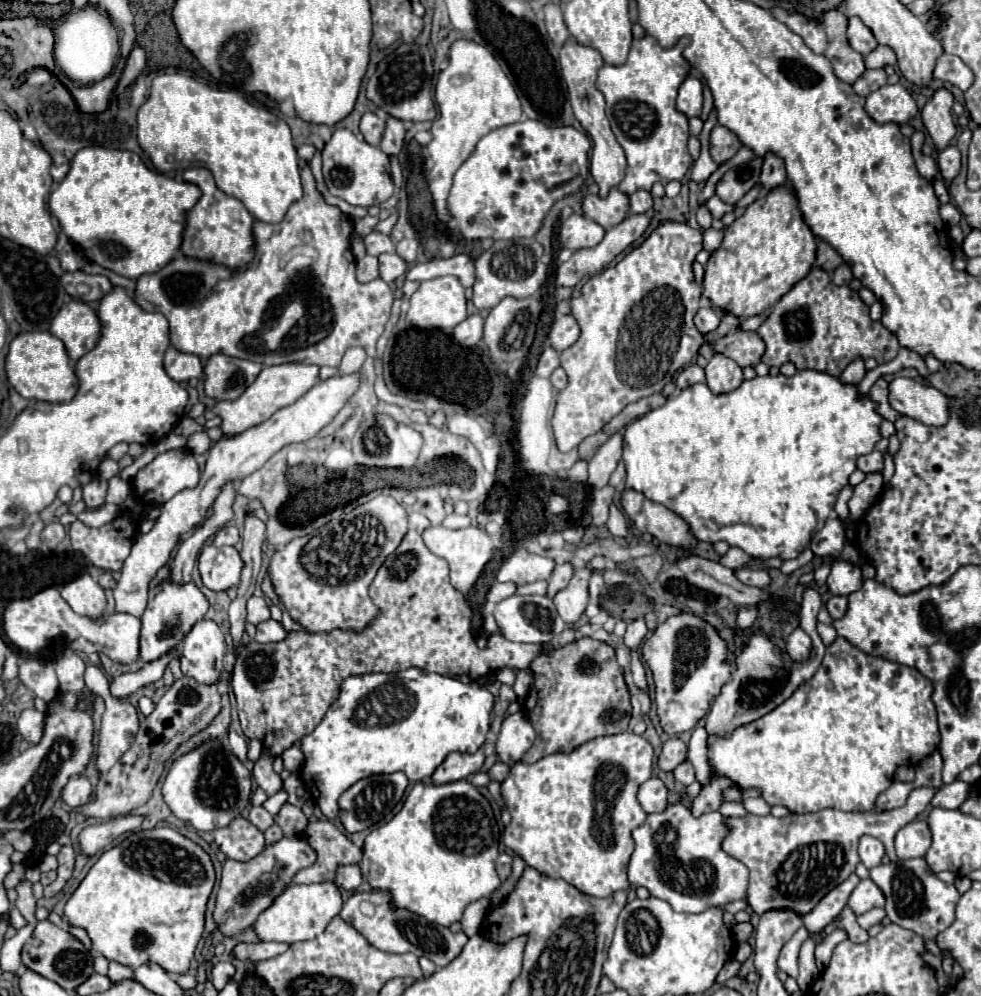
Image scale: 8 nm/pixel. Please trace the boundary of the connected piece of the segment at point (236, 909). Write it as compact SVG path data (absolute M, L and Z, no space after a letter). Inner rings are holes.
M283 837L271 847L265 847L263 853L251 859L249 863L227 859L223 865L217 905L213 913L219 929L225 935L237 935L243 929L249 929L255 923L257 915L265 911L281 891L285 891L283 887L291 881L291 877L299 869L313 865L315 859L317 855L313 855L313 849L309 847L309 843L305 843L305 839L287 839L287 837Z

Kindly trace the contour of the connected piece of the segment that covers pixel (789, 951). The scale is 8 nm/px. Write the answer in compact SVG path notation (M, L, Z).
M801 927L789 943L785 943L785 947L781 949L781 953L778 958L777 965L779 969L783 969L789 977L797 977L798 970L798 958L799 951L801 949L801 943L809 937L809 931L805 927Z

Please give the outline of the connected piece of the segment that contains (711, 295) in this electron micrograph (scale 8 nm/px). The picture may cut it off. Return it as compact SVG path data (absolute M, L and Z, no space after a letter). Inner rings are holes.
M787 185L755 199L725 231L725 239L705 265L703 297L723 313L739 319L761 315L773 307L815 263L815 239Z

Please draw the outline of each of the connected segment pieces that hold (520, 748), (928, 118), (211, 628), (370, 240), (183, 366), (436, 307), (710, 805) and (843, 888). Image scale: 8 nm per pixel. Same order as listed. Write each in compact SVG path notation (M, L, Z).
M517 711L503 719L501 733L495 741L495 749L499 759L511 767L523 757L523 753L533 745L533 741L535 741L533 725L529 723L523 711Z
M939 89L921 111L923 123L939 151L949 145L949 141L955 137L957 131L951 117L951 107L953 107L953 93L949 89Z
M209 619L197 621L183 643L183 675L205 685L219 683L225 669L225 651L227 645L219 625Z
M371 231L365 237L365 247L367 247L367 253L375 255L375 257L381 253L395 253L395 245L389 239L389 235L383 235L379 231Z
M169 347L165 353L165 371L173 381L183 383L183 381L189 381L193 377L201 377L203 363L197 355L181 353L175 347Z
M435 277L429 281L421 281L419 289L409 299L409 309L405 319L419 329L439 329L451 333L455 325L459 325L467 317L467 301L465 289L455 277Z
M711 771L711 785L703 787L701 793L693 799L693 805L691 805L693 815L703 815L703 813L709 813L709 811L717 811L719 805L723 803L721 793L727 787L735 787L735 785L729 779L725 779L725 777L717 777Z
M853 873L847 881L843 881L841 885L837 885L833 891L829 891L821 901L819 905L803 917L803 923L805 927L815 935L817 931L821 931L823 927L827 927L839 913L841 909L847 905L847 899L851 895L851 891L857 887L859 883L859 877Z

